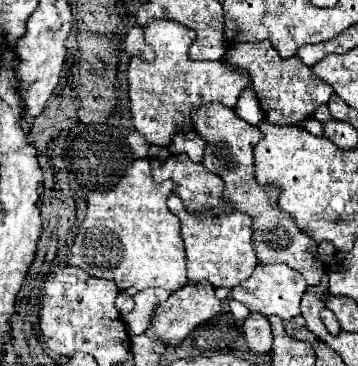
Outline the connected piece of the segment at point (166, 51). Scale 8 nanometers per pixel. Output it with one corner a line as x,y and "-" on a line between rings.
151,20
145,26
145,42
155,48
155,62
147,64
141,58
129,62
129,108
133,126
151,144
167,146
171,136
177,134
177,124
191,122
191,108
199,108
203,102
221,102
235,108
243,90
251,86
249,76
229,68
223,62
195,62
189,58
189,48
195,32
179,26
171,20

